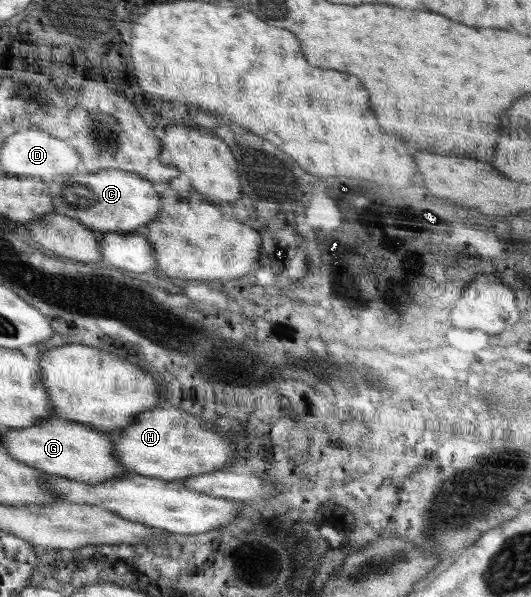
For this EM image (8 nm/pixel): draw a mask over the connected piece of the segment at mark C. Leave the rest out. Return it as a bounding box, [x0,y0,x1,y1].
[48,169,161,233]

